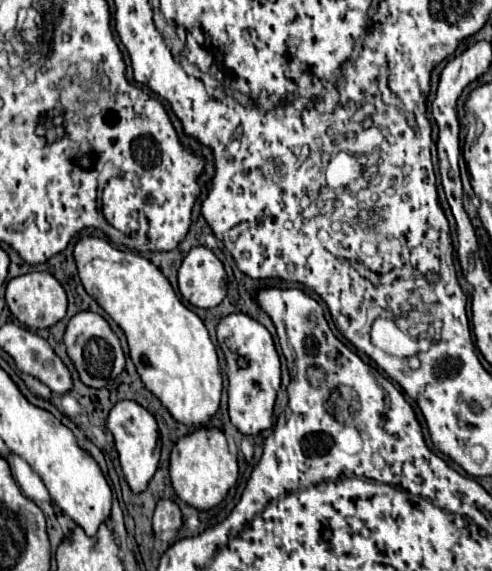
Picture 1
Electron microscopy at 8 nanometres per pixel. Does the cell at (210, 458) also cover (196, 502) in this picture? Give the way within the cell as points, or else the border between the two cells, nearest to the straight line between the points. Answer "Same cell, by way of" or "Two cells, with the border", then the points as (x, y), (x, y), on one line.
Same cell, by way of (205, 480)

